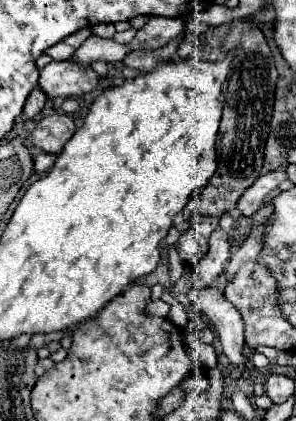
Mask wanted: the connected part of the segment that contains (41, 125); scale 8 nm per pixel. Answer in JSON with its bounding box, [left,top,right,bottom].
[32,114,76,154]

